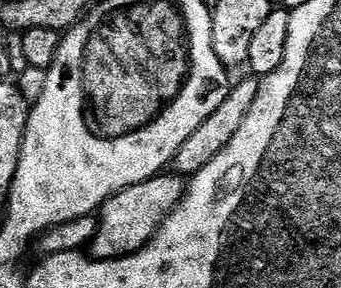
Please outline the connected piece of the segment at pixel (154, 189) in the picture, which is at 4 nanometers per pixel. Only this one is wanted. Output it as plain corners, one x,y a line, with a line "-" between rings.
162,172
110,196
101,205
97,234
87,247
88,257
98,262
110,262
139,252
156,236
169,213
181,203
186,189
186,179
172,172

